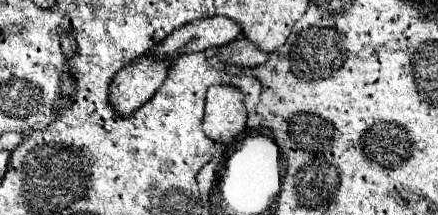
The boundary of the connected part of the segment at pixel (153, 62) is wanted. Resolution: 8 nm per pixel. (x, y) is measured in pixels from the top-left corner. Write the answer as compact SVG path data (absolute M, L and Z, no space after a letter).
M137 57L127 67L123 67L111 87L109 87L109 105L119 117L133 115L141 105L145 105L161 83L167 77L167 63L153 57Z

